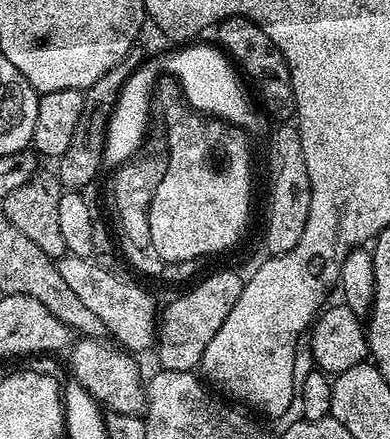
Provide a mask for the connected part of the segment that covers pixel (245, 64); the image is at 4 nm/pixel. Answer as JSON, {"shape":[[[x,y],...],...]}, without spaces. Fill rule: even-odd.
{"shape":[[[229,17],[218,21],[215,26],[216,44],[235,62],[236,68],[247,78],[248,84],[257,88],[265,109],[277,119],[289,119],[294,116],[293,88],[291,87],[291,71],[285,56],[271,43],[269,36],[254,21],[245,17]]]}

